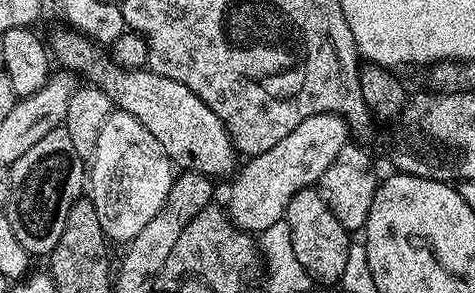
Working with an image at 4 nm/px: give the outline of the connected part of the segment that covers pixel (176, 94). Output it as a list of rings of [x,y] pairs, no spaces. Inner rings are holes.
[[[71,27],[60,28],[64,29],[58,30],[52,41],[50,37],[50,53],[55,64],[57,61],[61,70],[81,78],[89,77],[92,80],[89,82],[101,89],[119,112],[134,115],[134,119],[138,119],[138,123],[142,123],[142,127],[162,143],[162,151],[166,151],[177,170],[219,179],[227,178],[237,168],[238,154],[227,127],[214,111],[210,111],[210,107],[206,107],[206,103],[202,103],[202,99],[198,99],[198,95],[194,95],[194,91],[190,91],[190,87],[158,75],[147,67],[123,69],[111,56],[100,57],[97,42]]]

